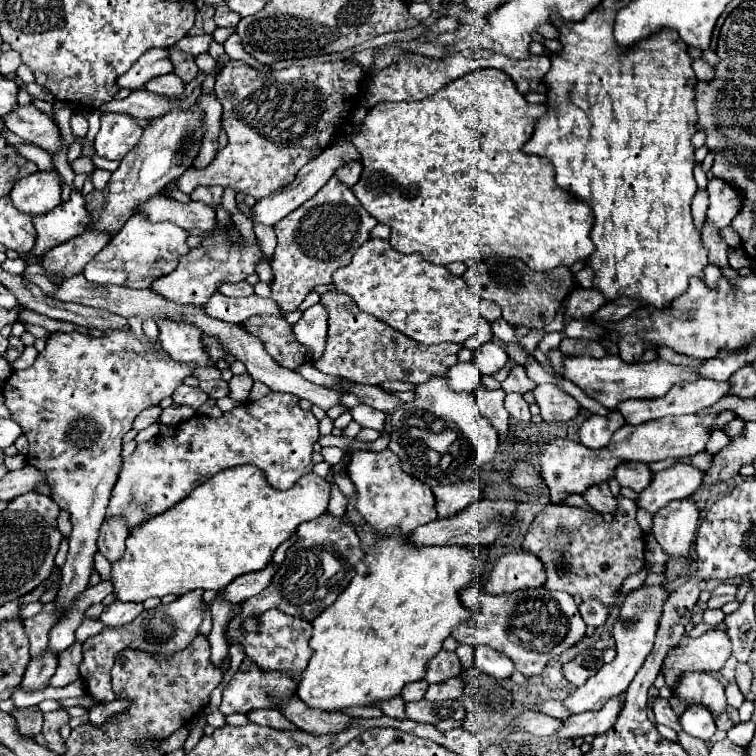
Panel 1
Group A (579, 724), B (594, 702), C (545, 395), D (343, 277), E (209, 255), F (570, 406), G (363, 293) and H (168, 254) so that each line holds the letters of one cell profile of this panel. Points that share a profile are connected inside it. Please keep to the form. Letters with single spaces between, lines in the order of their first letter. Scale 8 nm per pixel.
A
B
C F
D G
E
H

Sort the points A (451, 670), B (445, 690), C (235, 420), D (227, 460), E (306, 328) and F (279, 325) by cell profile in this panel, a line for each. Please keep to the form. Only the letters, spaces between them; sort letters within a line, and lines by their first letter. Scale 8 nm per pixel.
A
B
C D
E
F

